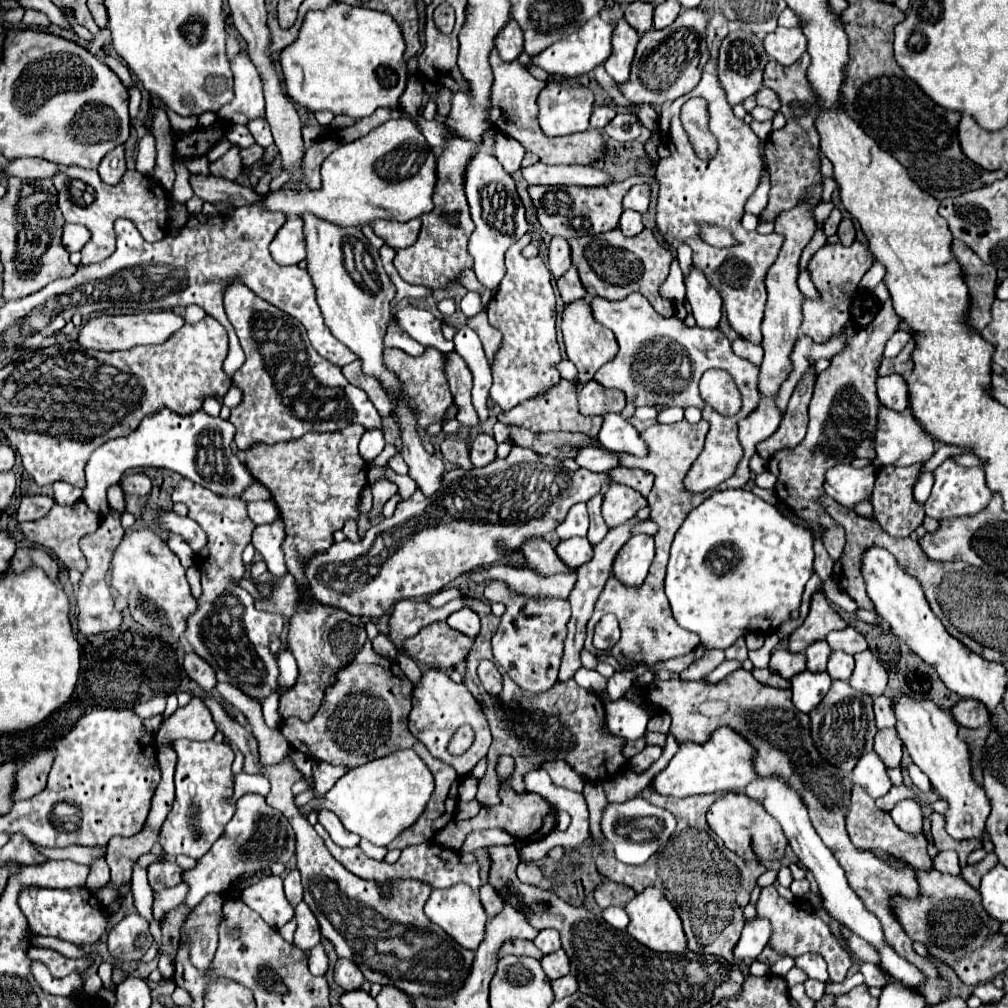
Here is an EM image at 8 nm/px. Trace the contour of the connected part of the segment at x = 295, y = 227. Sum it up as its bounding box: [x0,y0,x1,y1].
[270,217,306,265]

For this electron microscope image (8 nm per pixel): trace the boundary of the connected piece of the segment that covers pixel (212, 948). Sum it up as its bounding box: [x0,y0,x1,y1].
[184,895,224,971]

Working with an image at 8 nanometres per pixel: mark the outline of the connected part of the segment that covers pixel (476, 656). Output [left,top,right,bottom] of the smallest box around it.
[464,597,628,807]

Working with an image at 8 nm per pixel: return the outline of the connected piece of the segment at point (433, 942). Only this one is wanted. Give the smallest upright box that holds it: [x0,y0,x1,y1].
[202,695,474,995]

